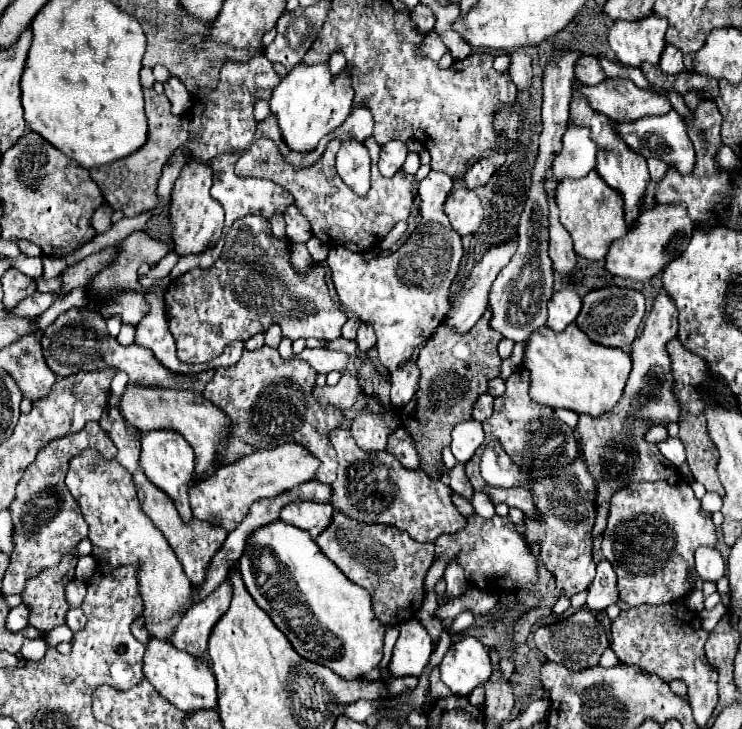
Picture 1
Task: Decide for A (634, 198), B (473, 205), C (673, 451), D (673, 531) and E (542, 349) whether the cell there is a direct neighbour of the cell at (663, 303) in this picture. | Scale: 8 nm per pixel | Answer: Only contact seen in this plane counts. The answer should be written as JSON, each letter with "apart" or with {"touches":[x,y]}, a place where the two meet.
{"A":"apart","B":"apart","C":{"touches":[665,457]},"D":{"touches":[622,487]},"E":{"touches":[621,394]}}

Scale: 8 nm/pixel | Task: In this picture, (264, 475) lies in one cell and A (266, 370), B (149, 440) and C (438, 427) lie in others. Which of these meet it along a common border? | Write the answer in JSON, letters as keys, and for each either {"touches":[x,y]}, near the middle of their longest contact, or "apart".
{"A":{"touches":[267,448]},"B":{"touches":[189,502]},"C":"apart"}

